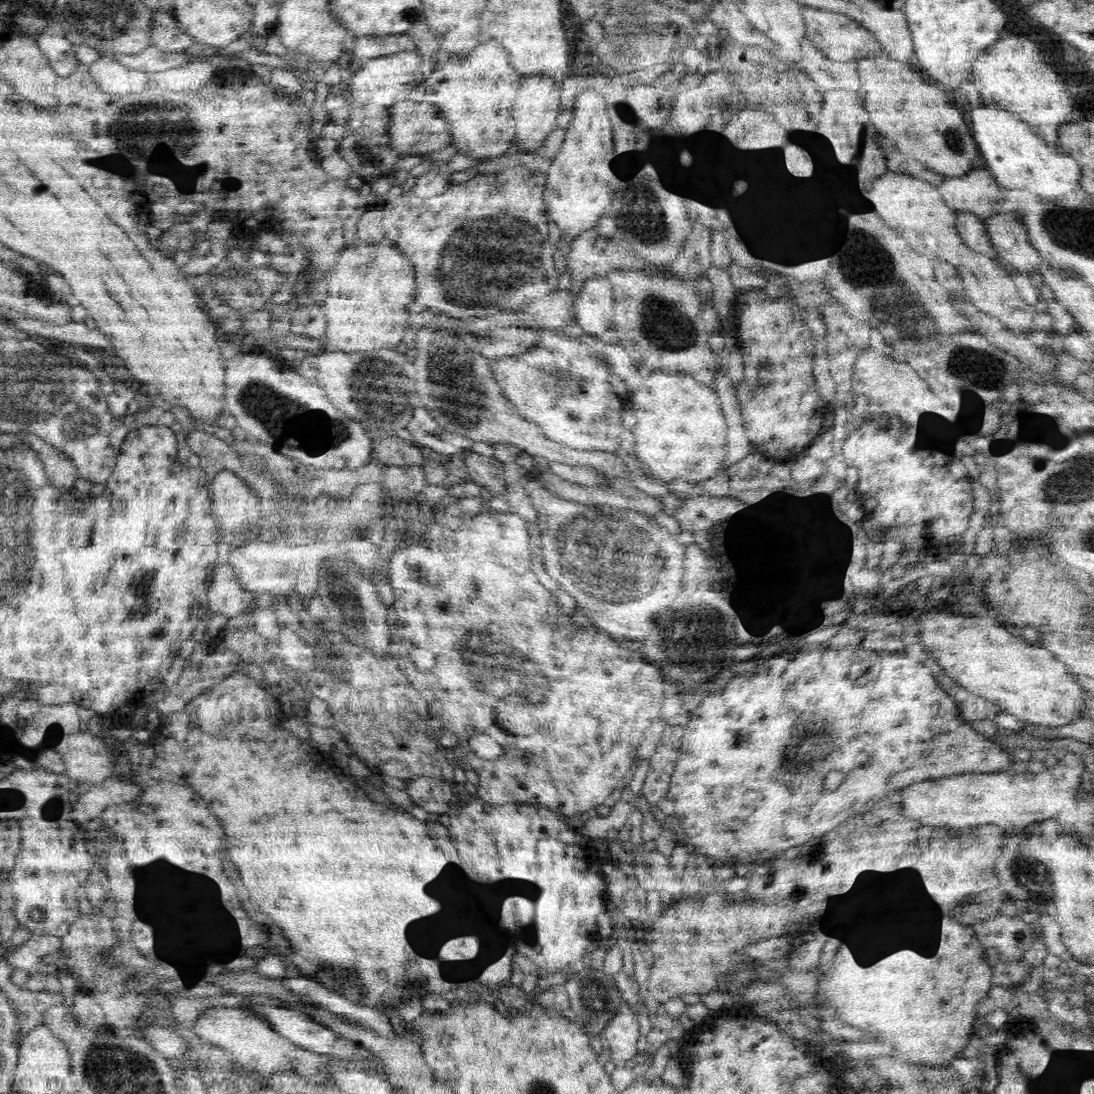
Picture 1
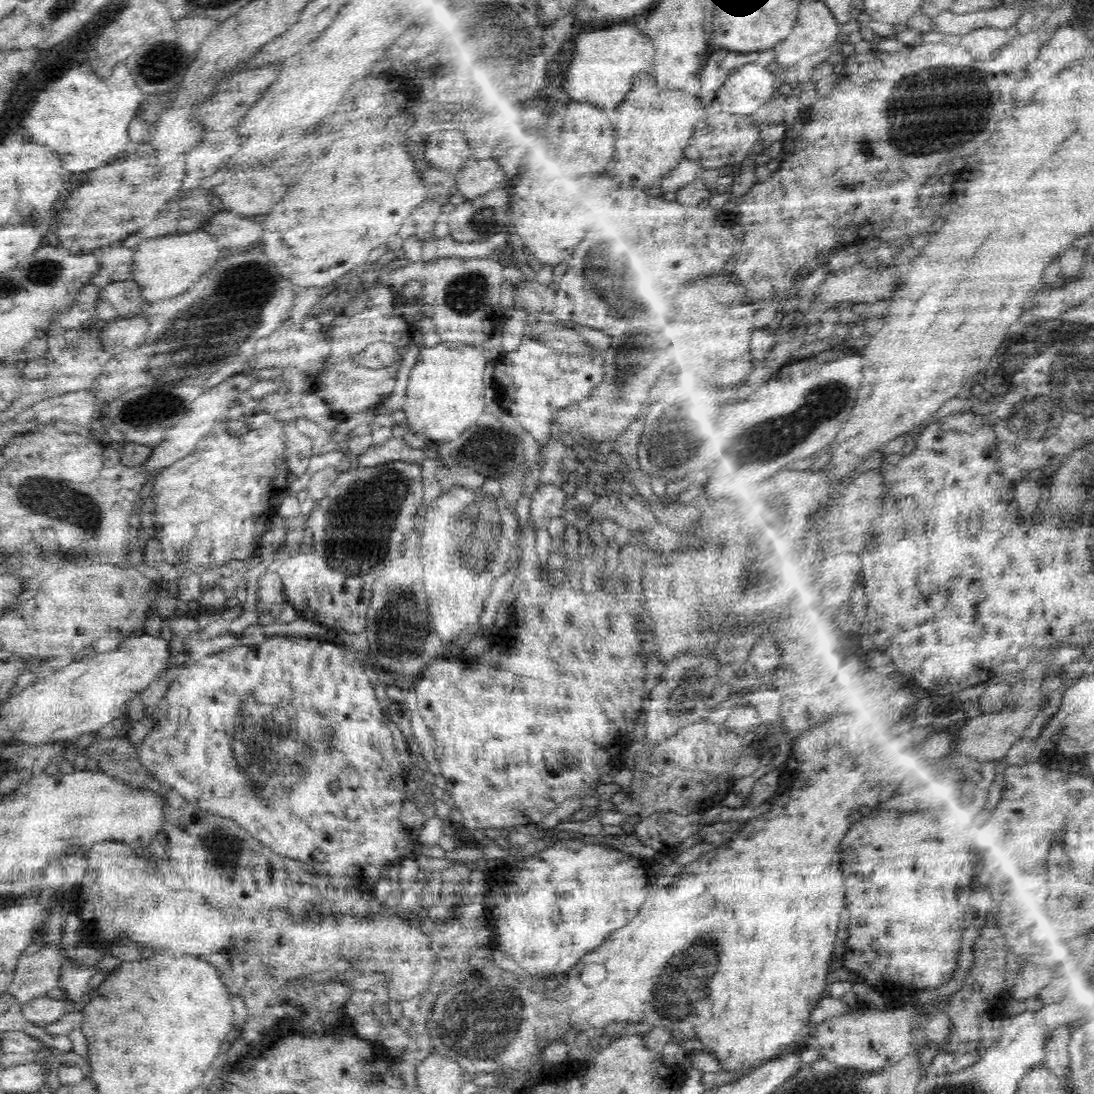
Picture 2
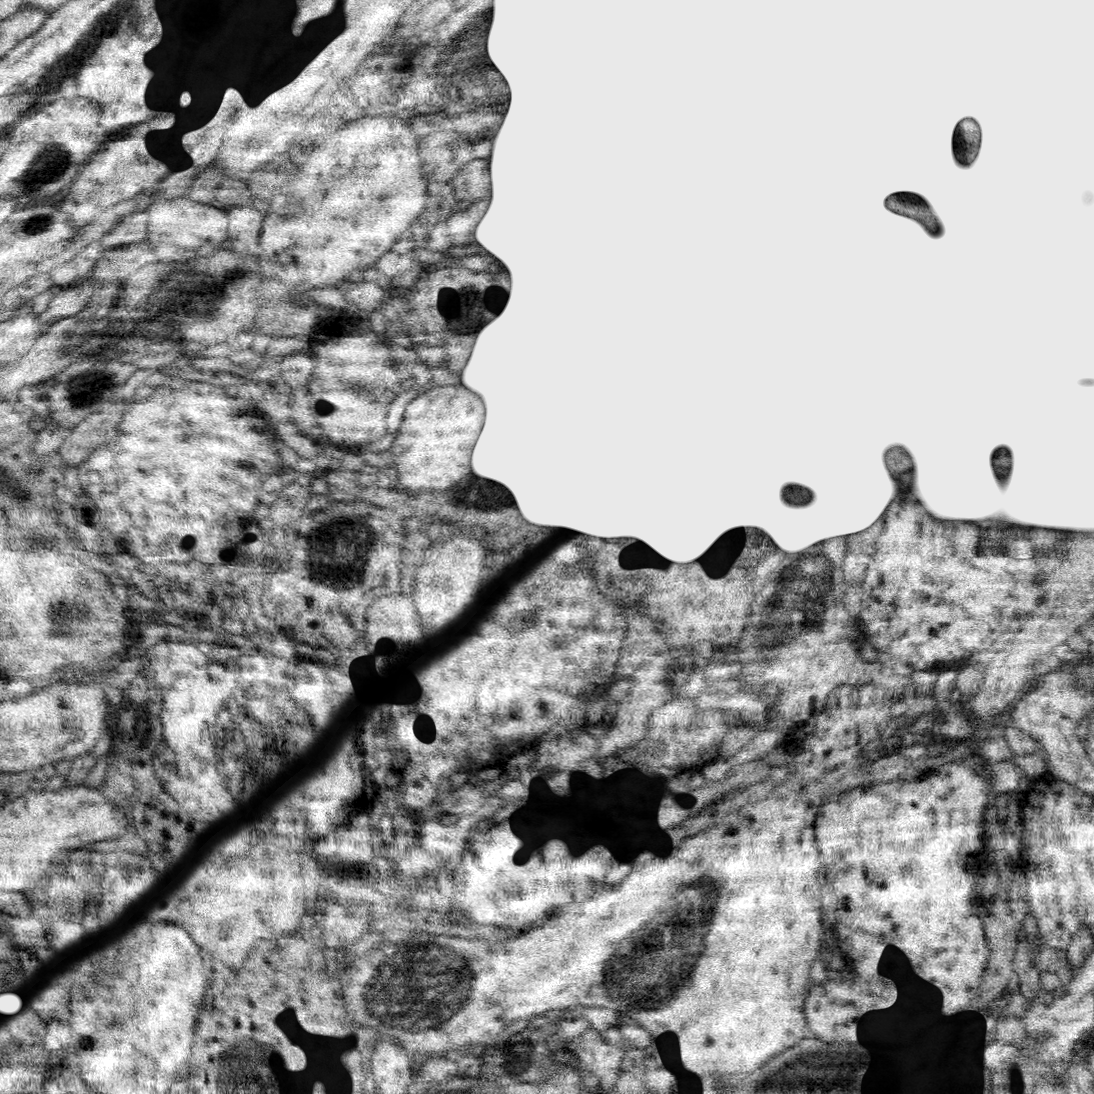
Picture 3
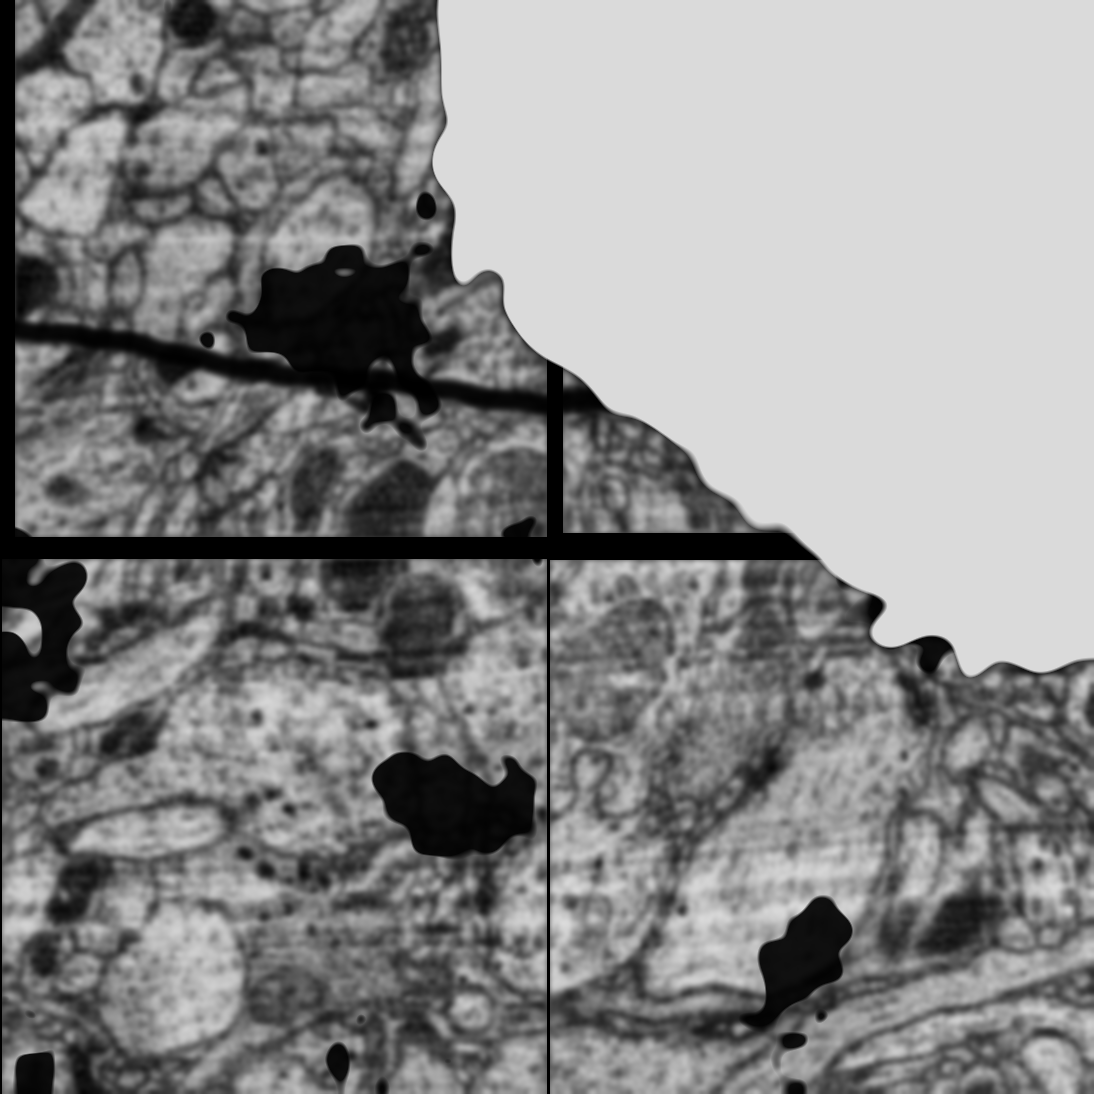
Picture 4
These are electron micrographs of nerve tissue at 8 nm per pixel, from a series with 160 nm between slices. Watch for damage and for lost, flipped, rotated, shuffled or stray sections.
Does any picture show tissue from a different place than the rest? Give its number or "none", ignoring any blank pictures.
none

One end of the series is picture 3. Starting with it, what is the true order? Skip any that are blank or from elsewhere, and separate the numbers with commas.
3, 2, 1, 4

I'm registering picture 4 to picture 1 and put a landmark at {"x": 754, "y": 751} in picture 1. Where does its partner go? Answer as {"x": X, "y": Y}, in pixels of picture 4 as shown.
{"x": 339, "y": 753}

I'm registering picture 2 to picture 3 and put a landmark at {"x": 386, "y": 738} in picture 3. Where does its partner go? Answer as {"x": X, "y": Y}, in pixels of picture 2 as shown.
{"x": 442, "y": 795}

